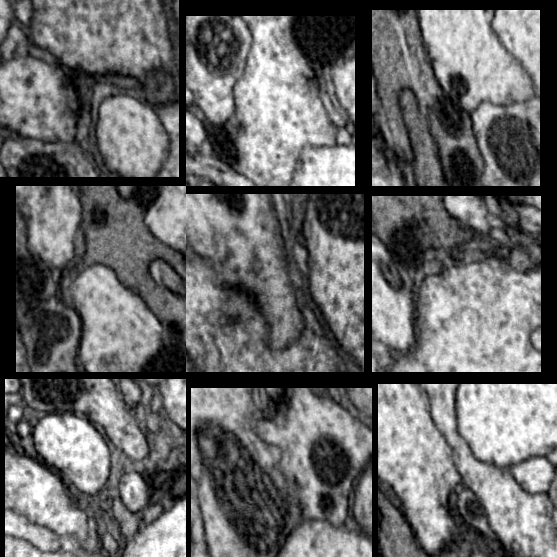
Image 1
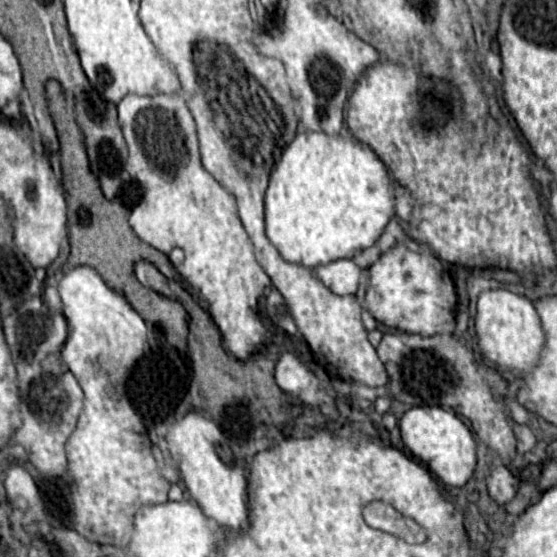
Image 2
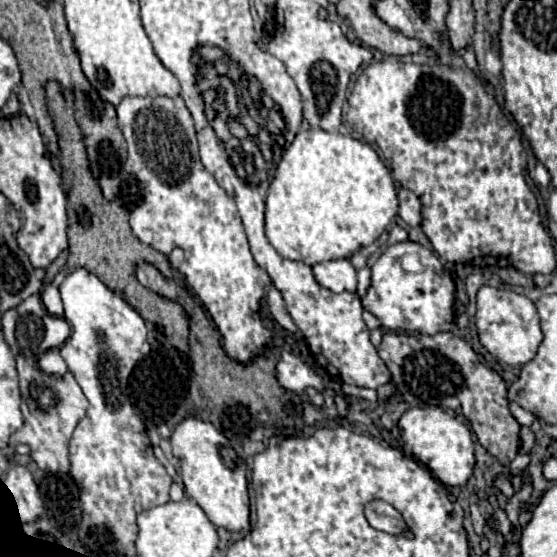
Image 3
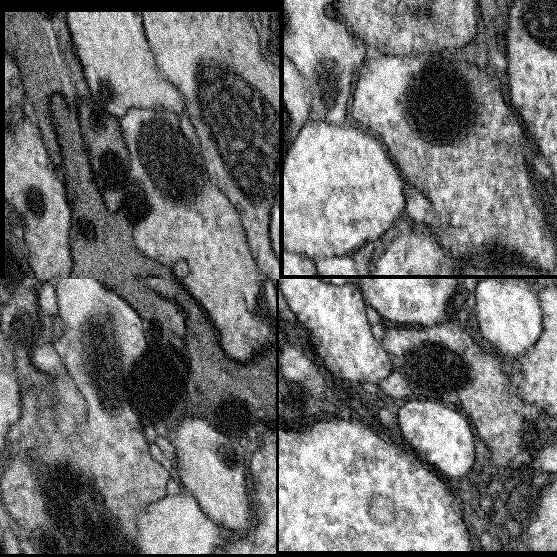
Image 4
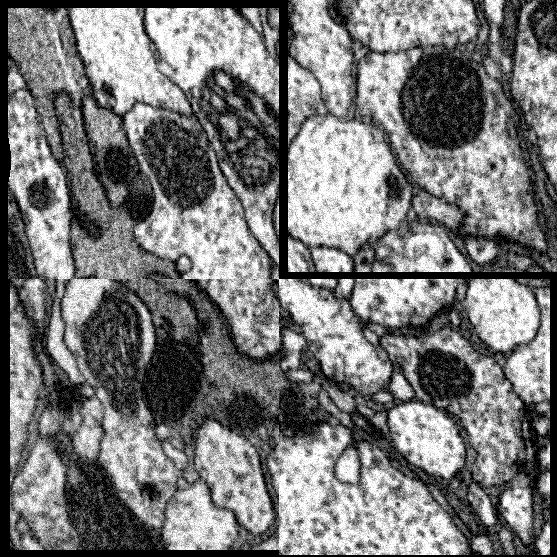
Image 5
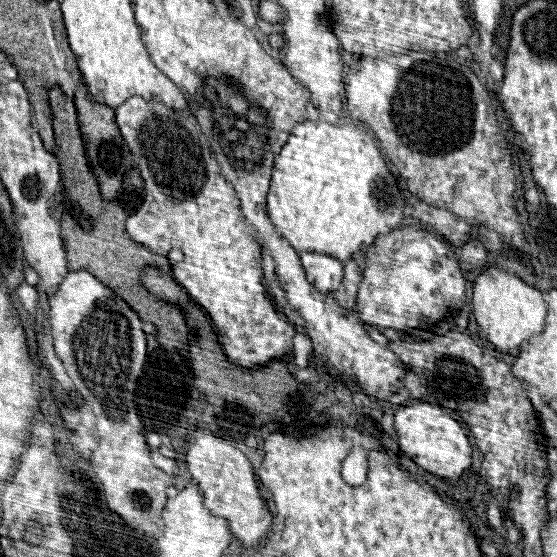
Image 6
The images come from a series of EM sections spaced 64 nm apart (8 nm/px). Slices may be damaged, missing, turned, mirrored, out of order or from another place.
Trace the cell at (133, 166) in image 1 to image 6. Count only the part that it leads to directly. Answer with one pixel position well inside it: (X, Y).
(511, 312)

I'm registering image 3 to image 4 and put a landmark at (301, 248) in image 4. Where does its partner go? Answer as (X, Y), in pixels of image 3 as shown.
(296, 252)

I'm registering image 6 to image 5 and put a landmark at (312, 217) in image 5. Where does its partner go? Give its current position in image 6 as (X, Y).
(303, 224)

